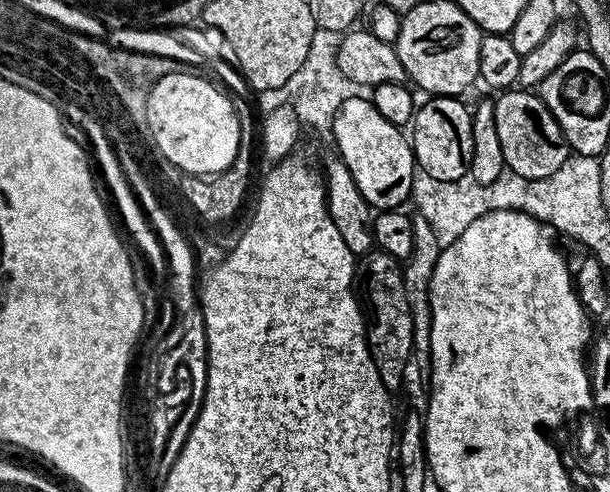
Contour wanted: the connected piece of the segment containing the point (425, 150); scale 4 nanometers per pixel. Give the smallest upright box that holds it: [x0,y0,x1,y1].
[412,96,472,180]

